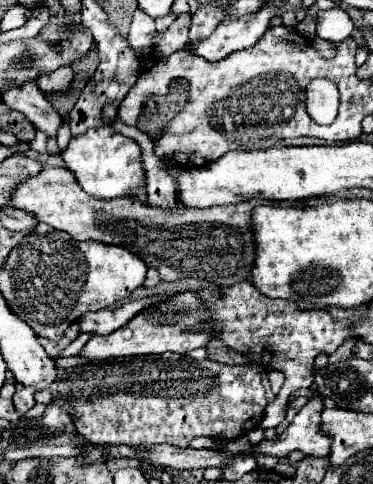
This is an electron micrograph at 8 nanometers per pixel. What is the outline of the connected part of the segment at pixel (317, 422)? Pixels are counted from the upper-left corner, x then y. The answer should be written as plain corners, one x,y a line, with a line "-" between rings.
315,394
293,418
293,422
279,434
275,440
263,440
255,446
257,452
271,456
287,456
293,450
301,450
307,456
329,456
331,454
331,438
327,432
321,432
321,412
325,404
319,394

